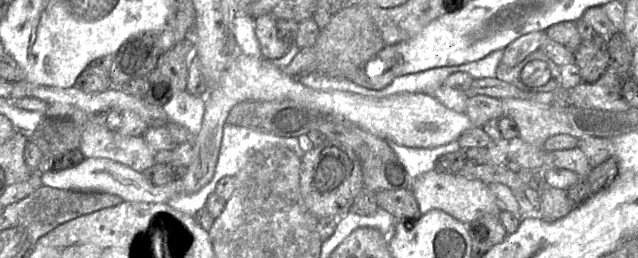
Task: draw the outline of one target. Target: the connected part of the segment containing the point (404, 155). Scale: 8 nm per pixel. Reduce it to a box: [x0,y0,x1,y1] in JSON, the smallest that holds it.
[387,141,458,180]

